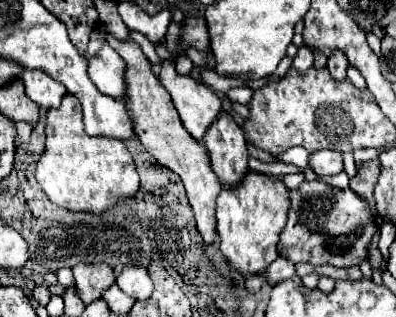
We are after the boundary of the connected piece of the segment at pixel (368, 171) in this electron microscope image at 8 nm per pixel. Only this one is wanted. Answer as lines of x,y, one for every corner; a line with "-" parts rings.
369,160
369,162
357,164
357,174
349,180
349,188
357,192
359,196
367,198
373,214
377,214
375,200
373,200
373,188
375,188
377,178
379,178
379,160

